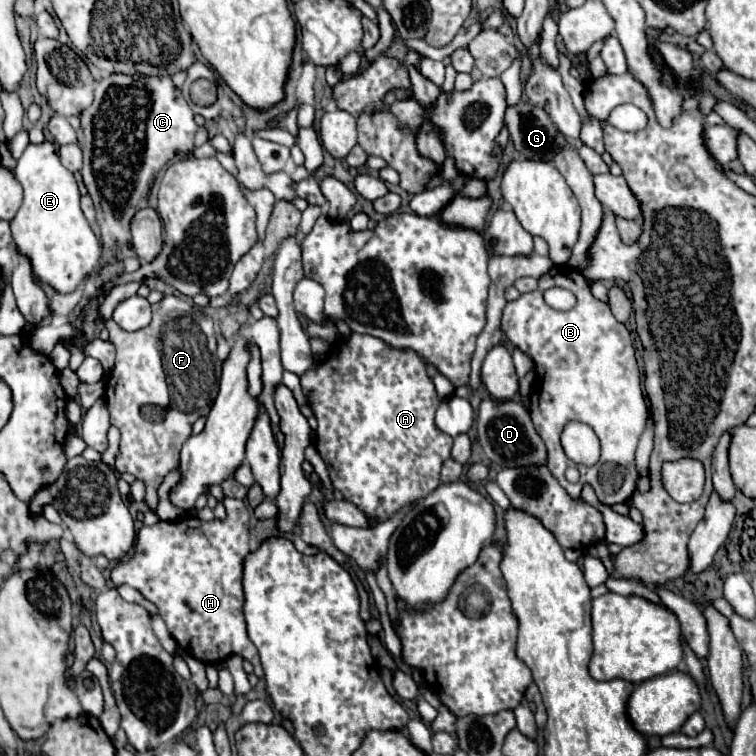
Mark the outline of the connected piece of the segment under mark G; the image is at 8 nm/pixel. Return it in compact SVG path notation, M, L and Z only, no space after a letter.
M521 101L515 107L507 107L505 125L523 159L551 161L565 145L565 137L551 123L549 115L535 105Z

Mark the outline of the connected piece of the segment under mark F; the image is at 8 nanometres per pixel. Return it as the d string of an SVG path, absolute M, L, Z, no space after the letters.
M169 295L163 301L153 305L153 319L147 327L139 331L123 331L113 319L105 321L109 331L109 341L117 349L115 367L109 375L105 399L111 413L111 425L121 431L121 445L117 453L117 469L119 473L131 473L137 479L147 483L145 503L155 509L157 507L157 487L165 479L169 471L179 465L181 445L191 437L191 425L199 417L207 417L211 405L219 391L219 365L221 361L215 355L217 341L211 317L207 317L199 307L191 305L191 323L189 323L189 303L181 297Z

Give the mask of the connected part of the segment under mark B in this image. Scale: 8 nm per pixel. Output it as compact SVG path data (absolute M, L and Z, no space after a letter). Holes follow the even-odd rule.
M553 265L549 273L539 277L539 289L509 301L503 309L501 327L507 339L535 361L537 375L531 389L531 419L539 437L545 441L547 467L553 477L575 499L581 487L589 483L601 503L625 503L633 495L639 477L635 469L635 449L639 433L643 433L645 427L629 423L629 417L639 417L639 411L647 411L641 373L627 327L613 317L607 303L591 295L589 283L581 271L569 265ZM549 287L569 289L577 297L577 305L569 311L551 309L543 301L543 291ZM569 421L587 423L597 433L601 441L601 459L595 467L575 465L565 455L559 435ZM571 465L581 473L577 483L565 479L565 471Z

